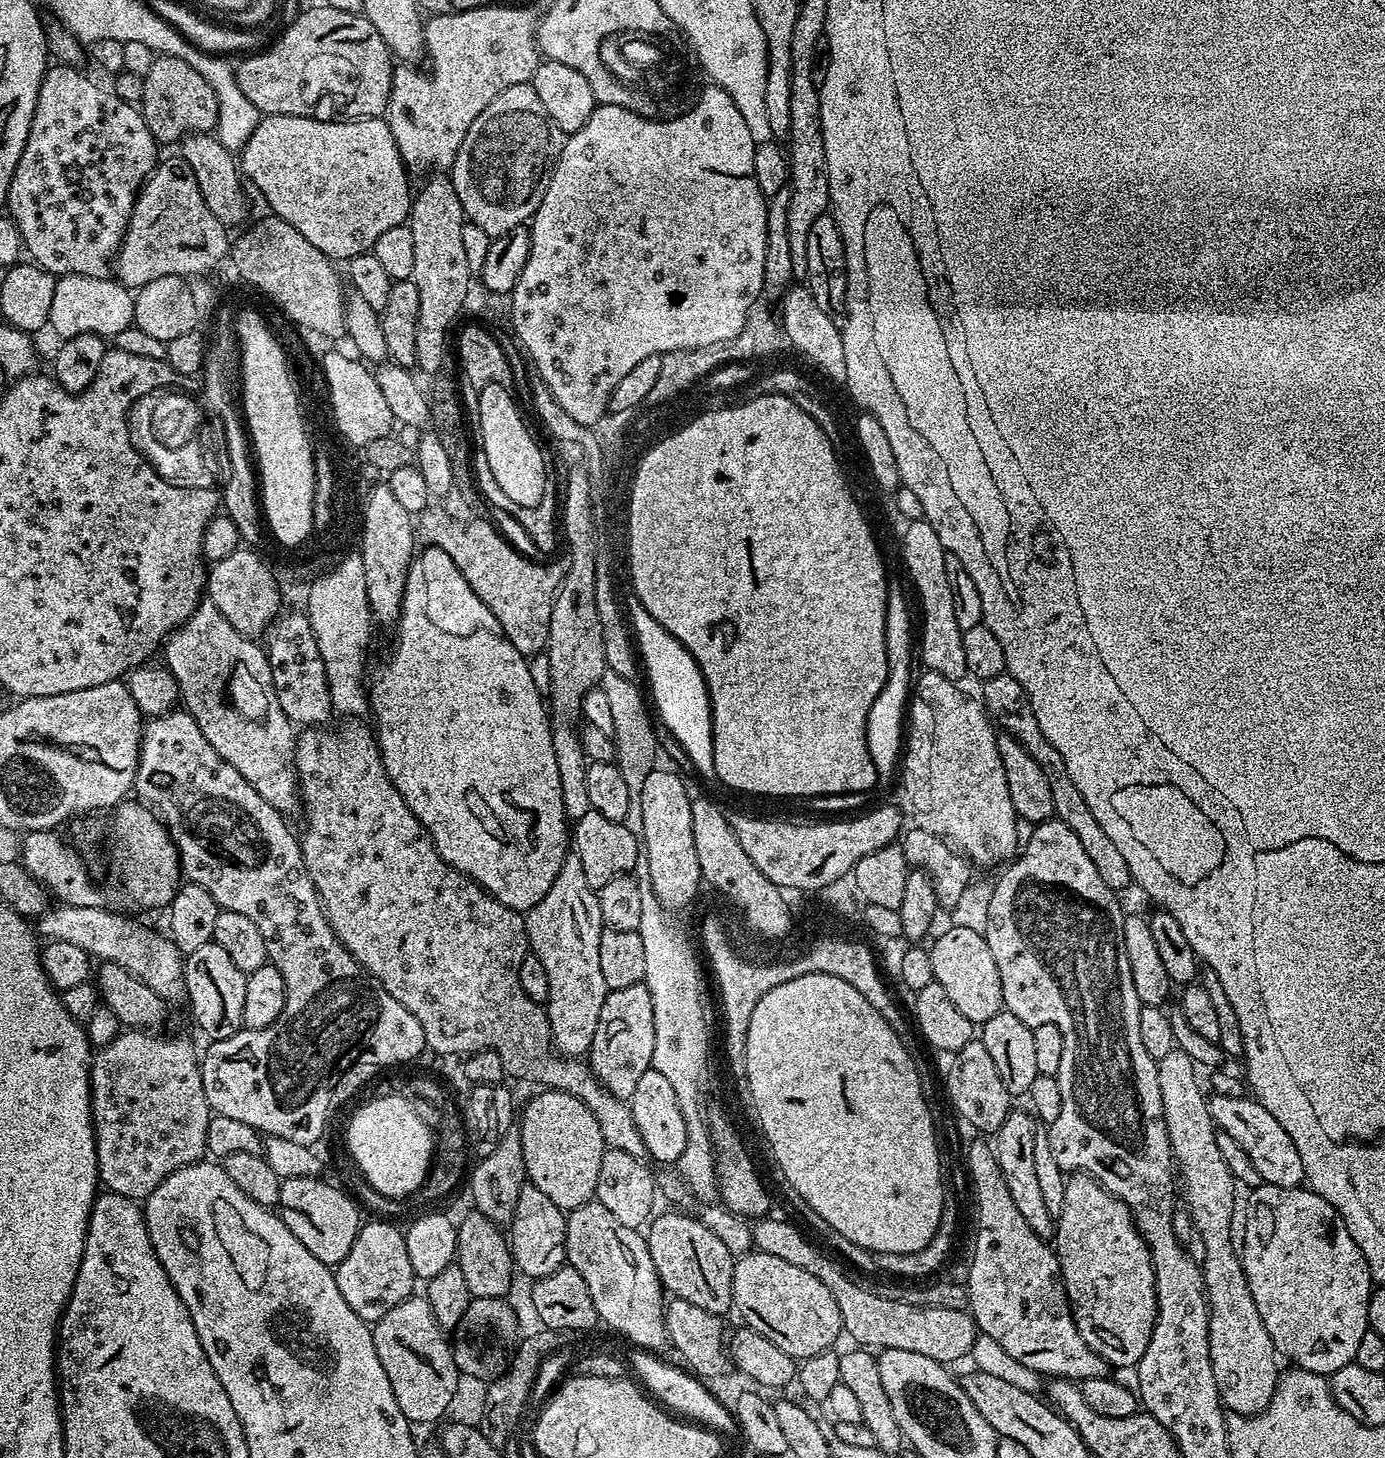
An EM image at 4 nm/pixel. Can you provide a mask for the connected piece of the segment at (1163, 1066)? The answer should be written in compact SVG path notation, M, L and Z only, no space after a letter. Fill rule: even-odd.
M1172 1048L1165 1058L1157 1061L1158 1084L1162 1093L1163 1120L1166 1122L1167 1134L1172 1147L1172 1159L1178 1180L1184 1183L1184 1200L1188 1203L1188 1212L1192 1215L1192 1224L1200 1235L1200 1244L1204 1247L1202 1271L1204 1274L1204 1290L1208 1297L1208 1341L1210 1342L1210 1366L1214 1366L1214 1382L1218 1386L1220 1402L1229 1413L1237 1416L1257 1416L1274 1398L1276 1382L1280 1379L1281 1369L1276 1368L1278 1353L1270 1334L1266 1334L1266 1326L1262 1322L1262 1314L1258 1314L1258 1306L1254 1306L1254 1298L1250 1294L1250 1286L1246 1282L1244 1261L1238 1255L1238 1248L1232 1245L1232 1215L1237 1215L1236 1179L1230 1174L1216 1141L1217 1129L1209 1112L1208 1100L1204 1096L1198 1082L1197 1065L1194 1064L1181 1048Z

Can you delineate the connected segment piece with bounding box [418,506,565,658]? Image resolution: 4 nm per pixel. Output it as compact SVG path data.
M435 506L419 513L418 536L425 545L446 550L454 558L454 566L462 570L462 578L470 582L470 590L498 618L498 626L506 638L526 658L535 652L543 653L548 643L548 627L552 613L552 599L564 579L565 569L556 564L528 560L516 551L487 520L468 520L463 524L448 512Z

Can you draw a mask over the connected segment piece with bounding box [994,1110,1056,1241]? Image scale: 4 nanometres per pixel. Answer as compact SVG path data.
M1013 1110L1006 1118L1006 1122L1002 1122L1002 1126L994 1134L996 1161L1002 1170L1002 1178L1006 1178L1006 1190L1010 1190L1010 1198L1014 1198L1014 1206L1018 1206L1018 1214L1026 1218L1026 1226L1030 1226L1034 1234L1051 1241L1056 1234L1056 1221L1042 1199L1034 1163L1034 1142L1038 1124L1027 1111L1025 1112Z

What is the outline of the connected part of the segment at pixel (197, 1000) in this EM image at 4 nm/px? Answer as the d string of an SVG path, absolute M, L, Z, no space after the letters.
M215 942L200 947L184 956L184 990L186 1004L192 1007L196 1024L208 1035L209 1041L230 1038L244 1028L242 1001L246 999L248 977L234 966L230 954Z

